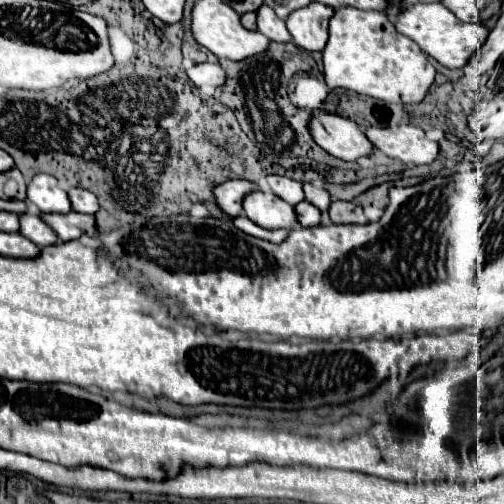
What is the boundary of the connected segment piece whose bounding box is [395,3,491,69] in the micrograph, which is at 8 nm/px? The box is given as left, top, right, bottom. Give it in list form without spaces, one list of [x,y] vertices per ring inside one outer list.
[[[417,3],[407,7],[397,21],[397,31],[413,39],[423,53],[433,57],[437,63],[449,69],[461,69],[475,59],[475,53],[483,47],[489,37],[489,27],[483,23],[463,23],[443,3]]]

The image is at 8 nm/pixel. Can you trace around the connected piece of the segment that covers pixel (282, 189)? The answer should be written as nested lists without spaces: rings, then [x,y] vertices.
[[[269,175],[267,183],[275,195],[279,195],[283,201],[289,205],[297,205],[303,201],[303,187],[299,181],[293,181],[289,177],[279,177],[279,175]]]

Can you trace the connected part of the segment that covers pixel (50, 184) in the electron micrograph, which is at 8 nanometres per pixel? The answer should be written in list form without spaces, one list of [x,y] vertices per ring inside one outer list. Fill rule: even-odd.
[[[39,173],[27,187],[27,199],[39,207],[41,213],[69,213],[71,203],[67,191],[51,175]]]

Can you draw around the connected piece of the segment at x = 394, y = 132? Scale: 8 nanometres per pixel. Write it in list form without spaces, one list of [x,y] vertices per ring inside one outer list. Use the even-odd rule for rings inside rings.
[[[413,125],[369,127],[365,135],[379,151],[401,163],[433,163],[439,155],[439,145],[435,141],[429,141],[423,129]]]

